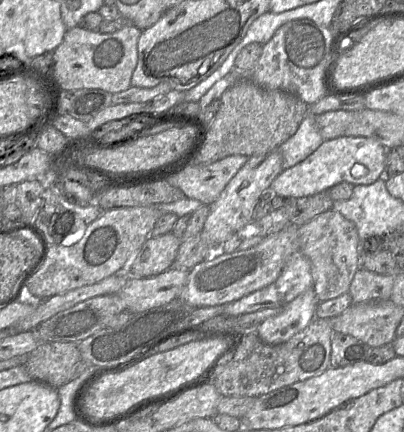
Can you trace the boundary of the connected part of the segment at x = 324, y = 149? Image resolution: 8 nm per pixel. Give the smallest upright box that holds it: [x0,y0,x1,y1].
[271,136,388,197]

